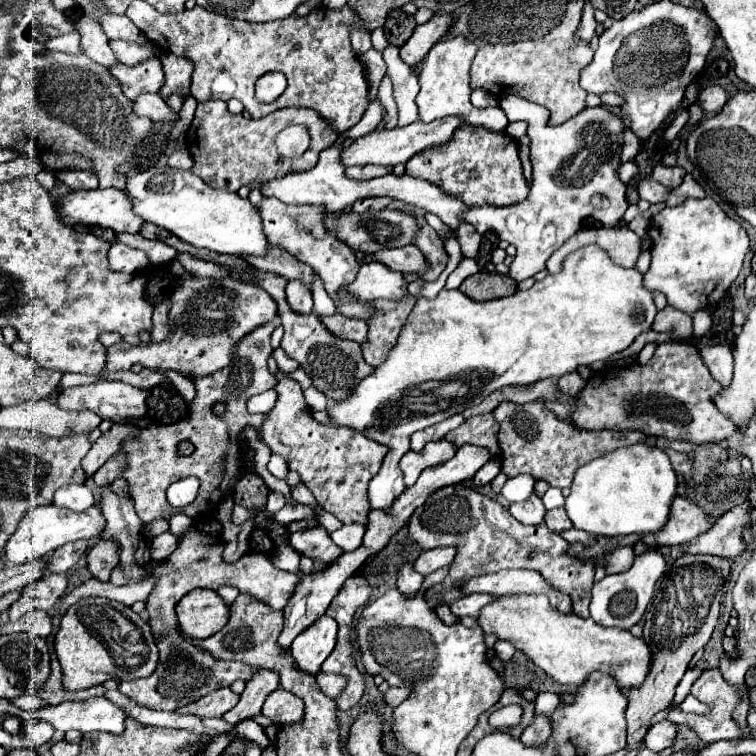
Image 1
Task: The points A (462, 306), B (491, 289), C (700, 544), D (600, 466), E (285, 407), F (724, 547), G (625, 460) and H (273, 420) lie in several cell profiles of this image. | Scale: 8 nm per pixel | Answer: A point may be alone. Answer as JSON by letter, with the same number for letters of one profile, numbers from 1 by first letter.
{"A":1,"B":2,"C":3,"D":4,"E":5,"F":3,"G":4,"H":5}

